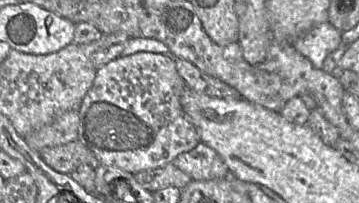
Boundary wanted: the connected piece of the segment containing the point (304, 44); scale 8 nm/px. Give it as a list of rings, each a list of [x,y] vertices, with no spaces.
[[[326,21],[311,28],[290,46],[321,69],[325,58],[342,45],[341,39],[342,32]]]

